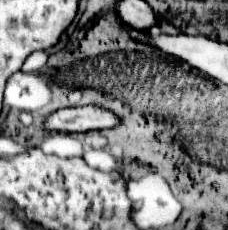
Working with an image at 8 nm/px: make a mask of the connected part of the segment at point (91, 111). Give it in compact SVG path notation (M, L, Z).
M84 105L72 109L60 109L46 119L48 129L66 133L84 133L92 129L112 129L120 123L120 117L100 105Z

